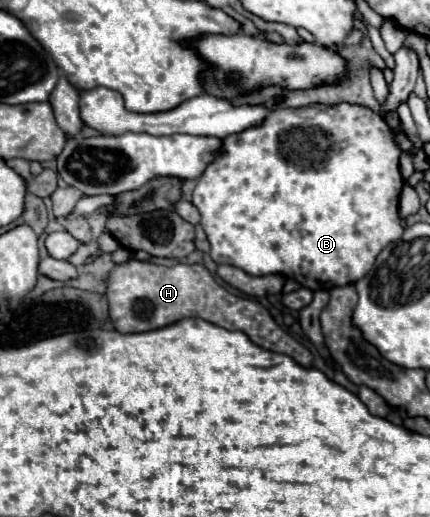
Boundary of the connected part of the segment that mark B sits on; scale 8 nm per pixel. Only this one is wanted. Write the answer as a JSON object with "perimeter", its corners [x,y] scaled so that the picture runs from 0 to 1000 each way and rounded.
{"perimeter":[[[728,199],[695,211],[640,211],[616,226],[616,242],[598,242],[598,250],[570,250],[560,257],[542,257],[542,265],[523,265],[523,296],[495,311],[495,319],[481,319],[472,331],[453,369],[449,369],[449,397],[467,412],[467,435],[481,451],[481,462],[491,470],[491,501],[500,509],[528,509],[565,520],[579,532],[663,532],[672,540],[686,540],[705,555],[723,563],[742,559],[774,559],[788,551],[812,551],[849,536],[858,520],[867,516],[867,505],[895,482],[895,474],[928,466],[937,455],[933,424],[923,416],[928,400],[928,377],[937,362],[937,342],[928,331],[928,288],[914,280],[914,265],[905,265],[905,250],[895,250],[895,234],[877,226],[872,215],[844,203],[816,203],[816,199],[788,199],[788,203],[751,203]]]}

